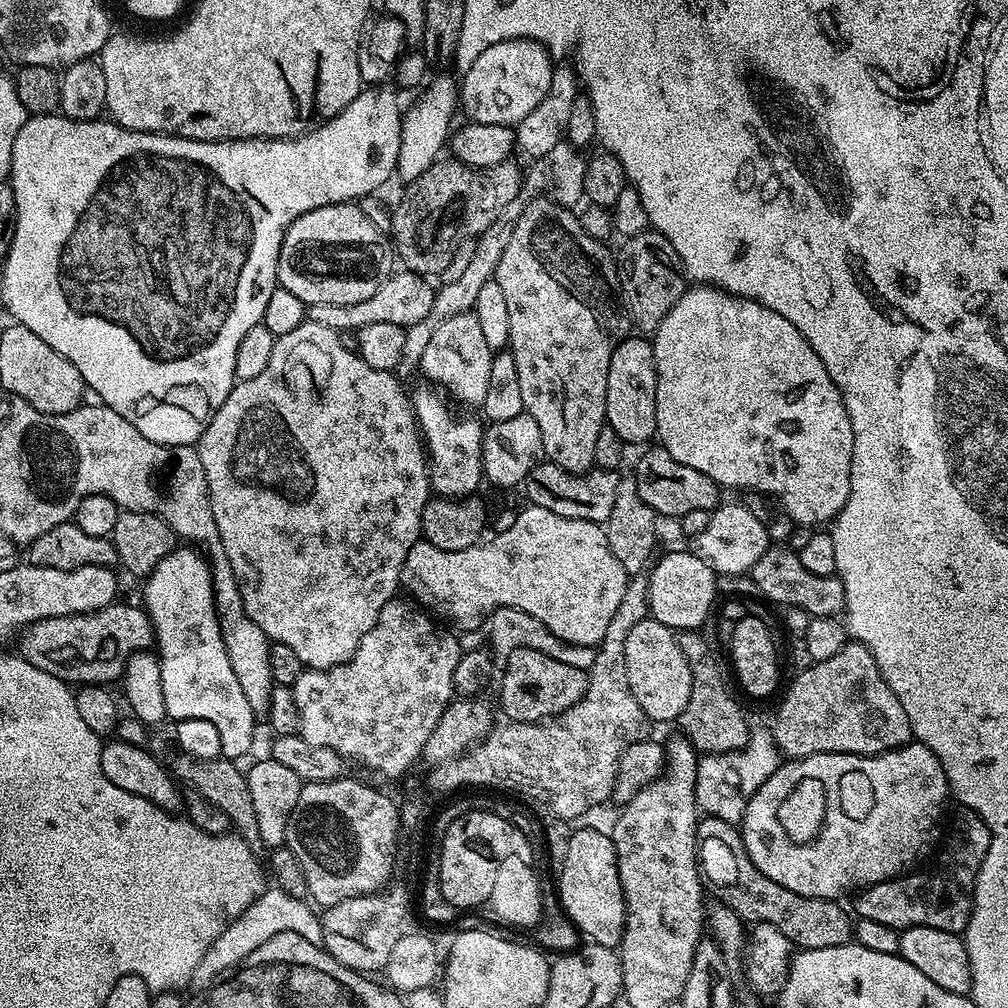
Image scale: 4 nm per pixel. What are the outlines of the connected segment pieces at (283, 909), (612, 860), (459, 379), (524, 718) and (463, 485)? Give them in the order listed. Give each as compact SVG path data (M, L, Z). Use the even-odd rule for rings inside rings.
M275 886L265 889L264 893L248 906L234 922L228 924L226 930L211 944L210 949L206 950L201 962L195 967L190 981L191 987L194 986L196 988L194 990L198 992L211 987L220 975L237 967L254 950L262 946L263 942L268 942L276 934L300 934L307 945L321 947L324 939L322 938L320 916L307 904L309 903L305 899L294 898L293 895L286 894L285 891Z
M576 828L573 831L568 849L566 850L566 866L558 873L558 891L560 904L564 912L576 924L576 929L581 937L587 938L591 943L601 944L607 948L619 949L620 939L624 936L624 919L628 911L624 905L624 891L618 874L618 862L616 861L616 847L611 835L607 831L599 832L596 828Z
M468 311L449 318L434 330L434 338L426 345L422 353L419 371L433 385L441 384L448 388L452 396L457 396L464 404L483 405L486 389L490 383L490 362L493 349L486 346L486 337L482 335L482 325L479 324L475 311Z
M519 648L507 653L505 660L508 661L502 664L498 688L500 684L500 708L508 715L505 717L509 721L517 724L539 724L559 716L584 699L588 689L588 672L583 668L566 666L566 662L558 662L529 648Z
M431 387L411 393L412 410L426 449L430 465L430 488L440 498L468 498L476 492L484 480L482 466L482 442L485 425L472 416L460 416L455 420L448 408L431 392Z

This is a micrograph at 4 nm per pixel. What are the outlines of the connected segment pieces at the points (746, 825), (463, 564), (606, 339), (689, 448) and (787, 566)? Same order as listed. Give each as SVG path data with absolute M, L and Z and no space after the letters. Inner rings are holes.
M919 742L904 744L892 752L883 752L880 756L855 756L827 752L807 756L801 760L789 759L784 763L777 766L774 774L770 774L770 778L766 778L766 782L762 782L760 789L750 797L744 811L744 818L738 825L740 834L744 838L744 848L750 854L750 862L754 862L754 866L758 866L758 870L762 870L762 874L766 874L770 882L778 882L778 886L786 886L786 890L794 890L794 894L836 900L844 898L840 896L846 895L847 892L852 894L883 880L894 880L905 875L909 870L915 869L917 867L915 864L927 854L928 847L932 844L932 835L940 824L940 815L944 812L944 799L949 799L950 793L948 779L942 770L942 762L925 744Z
M528 504L524 506L524 509L520 508L517 511L514 526L510 530L499 530L495 535L496 537L493 540L485 539L466 550L438 550L438 546L434 546L429 540L423 538L417 540L414 546L410 546L410 554L406 554L406 562L400 571L400 582L403 591L408 591L409 594L407 593L407 595L419 607L427 610L433 617L439 618L445 625L451 626L461 633L483 629L495 608L517 608L518 610L526 610L526 614L530 614L530 618L538 618L538 622L542 622L542 626L546 626L546 630L550 630L550 634L562 638L562 642L574 646L586 646L587 648L596 648L600 645L606 630L610 627L610 620L614 618L614 612L618 610L618 606L622 603L622 594L626 594L626 586L630 579L628 572L622 570L618 558L614 558L614 554L610 550L607 531L601 525L589 520L566 518L562 514L554 514L554 510L542 510L542 506Z
M535 198L524 206L520 217L511 225L512 233L508 241L502 244L500 260L494 278L498 286L502 286L502 295L506 298L506 311L510 314L510 334L508 335L508 348L514 358L514 366L518 369L518 383L522 389L522 402L524 411L534 422L538 422L538 431L542 433L542 446L544 456L551 463L562 466L562 470L583 474L591 472L595 465L594 448L597 445L598 432L606 424L607 414L607 371L610 370L610 360L614 350L623 340L630 336L630 321L628 309L624 306L624 297L620 294L620 274L617 261L608 253L608 244L602 240L590 238L586 230L582 230L580 217L571 207L556 204L549 198Z
M692 286L682 293L680 301L672 307L670 314L662 318L650 341L657 366L656 436L669 454L686 466L694 466L694 470L702 470L702 474L706 474L706 478L720 485L721 489L749 488L747 491L752 494L763 494L768 498L777 496L793 525L824 526L835 520L842 506L846 506L846 498L850 498L850 462L854 454L854 430L840 387L832 381L830 374L826 374L822 358L814 354L814 346L806 342L794 322L786 322L782 314L774 314L774 310L753 300L745 300L743 296L732 296L722 288Z
M769 546L766 554L754 562L750 573L754 582L761 590L764 600L773 600L779 606L802 606L812 616L835 616L839 617L844 612L846 602L846 590L839 575L819 576L810 574L806 566L802 566L799 555L787 546Z

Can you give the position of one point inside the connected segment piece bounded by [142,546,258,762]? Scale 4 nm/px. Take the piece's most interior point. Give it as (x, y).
(197, 681)

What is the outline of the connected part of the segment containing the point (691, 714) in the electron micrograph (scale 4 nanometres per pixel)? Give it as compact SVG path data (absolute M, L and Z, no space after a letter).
M684 630L677 635L678 646L682 646L682 654L686 654L686 662L690 662L690 702L686 702L686 710L682 710L678 721L679 731L685 740L691 742L700 754L717 752L736 752L748 744L750 727L738 701L732 697L724 676L720 673L720 664L708 645L708 640L696 630Z

